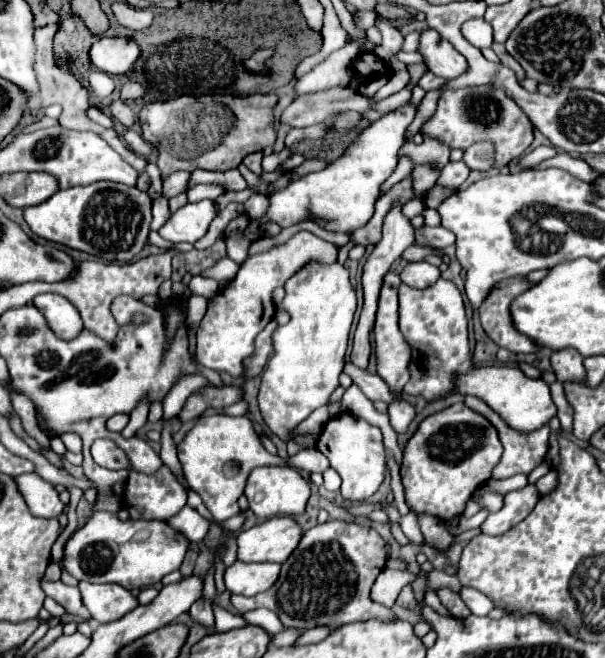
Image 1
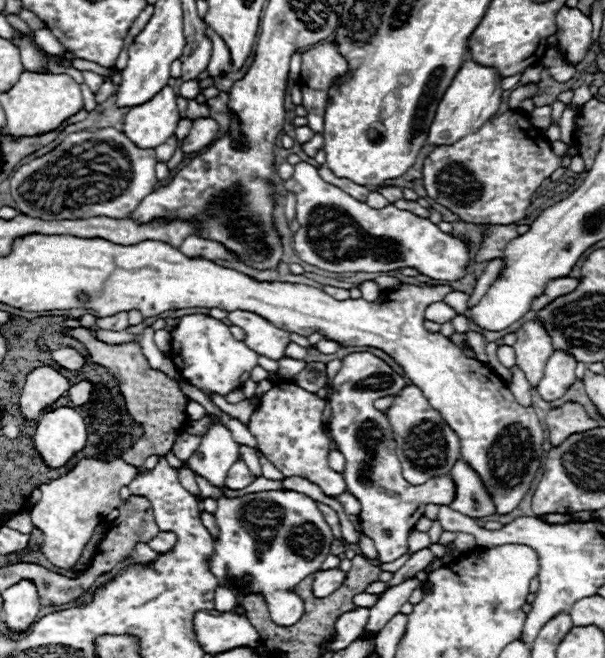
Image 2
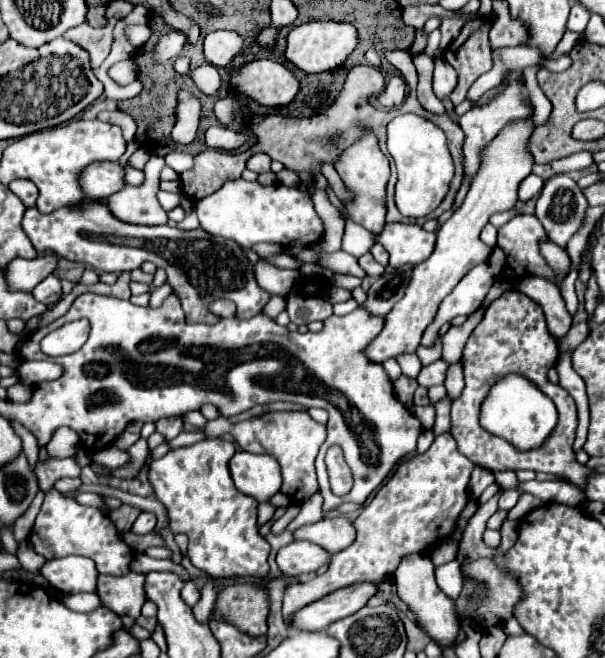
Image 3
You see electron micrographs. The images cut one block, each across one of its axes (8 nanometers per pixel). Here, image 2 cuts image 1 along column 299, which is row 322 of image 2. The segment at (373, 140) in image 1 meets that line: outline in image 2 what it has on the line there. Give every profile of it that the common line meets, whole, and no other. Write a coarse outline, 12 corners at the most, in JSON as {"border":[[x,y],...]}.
{"border":[[182,316],[172,362],[206,396],[226,396],[258,366],[222,320]]}

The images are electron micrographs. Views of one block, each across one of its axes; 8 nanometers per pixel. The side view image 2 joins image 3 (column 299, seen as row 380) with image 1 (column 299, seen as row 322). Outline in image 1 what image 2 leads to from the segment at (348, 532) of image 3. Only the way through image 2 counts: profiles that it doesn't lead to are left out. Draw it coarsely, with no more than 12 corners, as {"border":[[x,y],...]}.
{"border":[[290,516],[238,534],[238,560],[286,562],[302,538]]}

